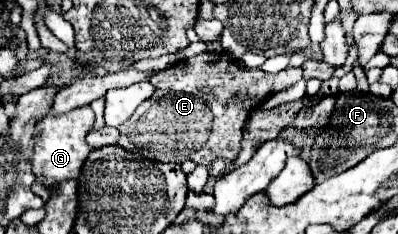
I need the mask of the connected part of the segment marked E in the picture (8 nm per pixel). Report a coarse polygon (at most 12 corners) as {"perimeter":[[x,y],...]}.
{"perimeter":[[215,52],[151,78],[117,146],[235,160],[251,110],[299,82]]}

